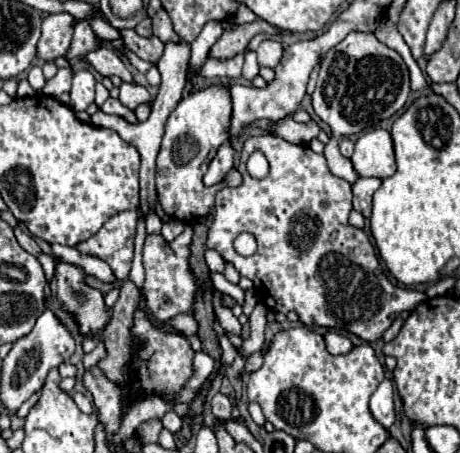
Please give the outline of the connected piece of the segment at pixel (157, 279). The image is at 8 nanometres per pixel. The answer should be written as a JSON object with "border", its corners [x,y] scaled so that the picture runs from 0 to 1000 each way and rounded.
{"border":[[[407,501],[407,510],[398,510],[393,523],[393,558],[376,554],[376,545],[350,523],[350,519],[320,519],[315,528],[315,545],[311,545],[311,585],[315,585],[315,634],[311,634],[311,651],[320,660],[324,682],[333,687],[333,695],[350,709],[367,709],[372,700],[389,695],[389,691],[415,691],[420,682],[420,656],[424,656],[424,607],[411,598],[411,536],[420,523],[420,506]]]}

